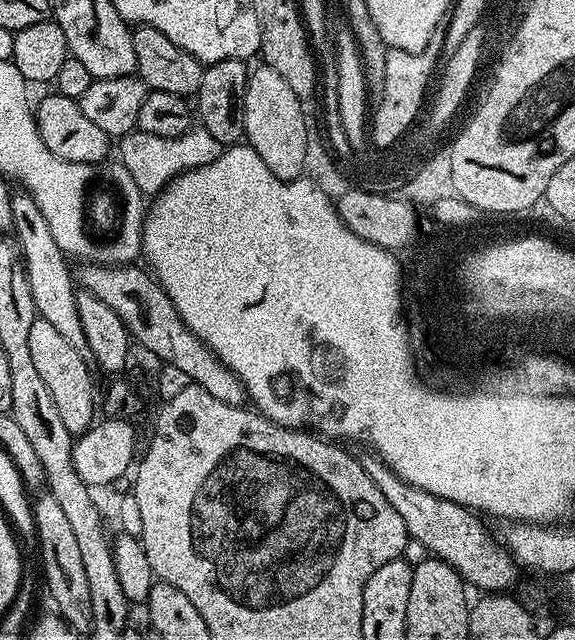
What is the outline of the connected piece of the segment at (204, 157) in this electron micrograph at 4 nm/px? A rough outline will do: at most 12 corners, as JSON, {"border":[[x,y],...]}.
{"border":[[206,128],[179,136],[133,130],[119,163],[155,195],[223,146]]}

